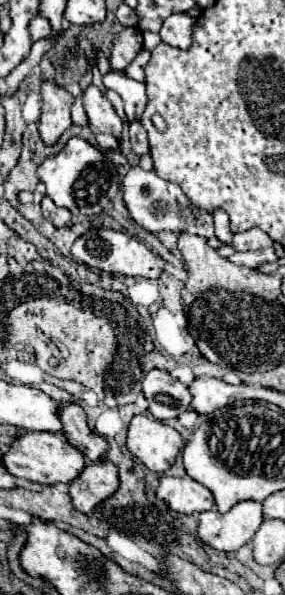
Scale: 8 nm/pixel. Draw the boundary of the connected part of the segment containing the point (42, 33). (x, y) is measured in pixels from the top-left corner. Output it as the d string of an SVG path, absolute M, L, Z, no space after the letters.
M35 17L35 19L31 19L31 23L29 23L29 31L31 31L31 39L33 39L33 41L39 41L39 39L49 37L51 25L49 25L47 19Z

